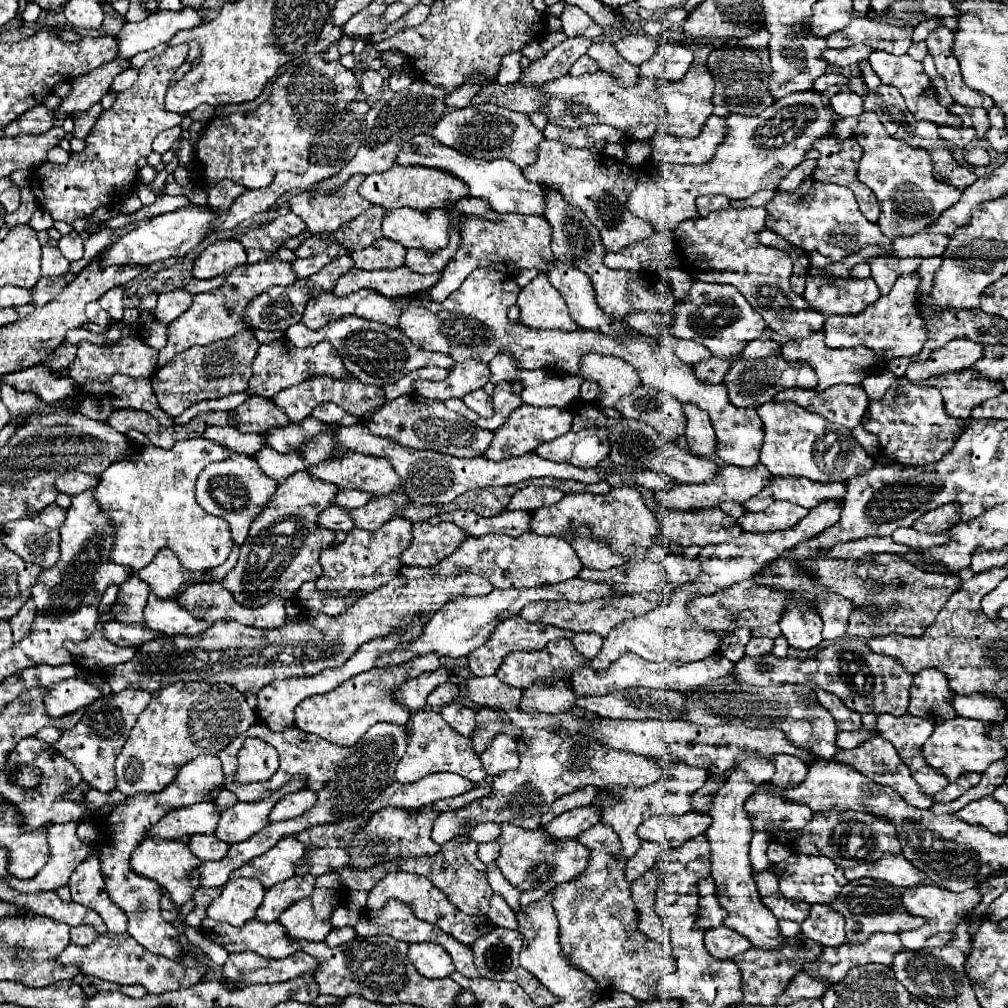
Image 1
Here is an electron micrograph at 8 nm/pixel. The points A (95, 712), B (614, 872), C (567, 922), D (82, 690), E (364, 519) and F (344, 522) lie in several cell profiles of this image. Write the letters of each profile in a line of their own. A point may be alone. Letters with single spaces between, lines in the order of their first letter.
A
B C
D
E
F

